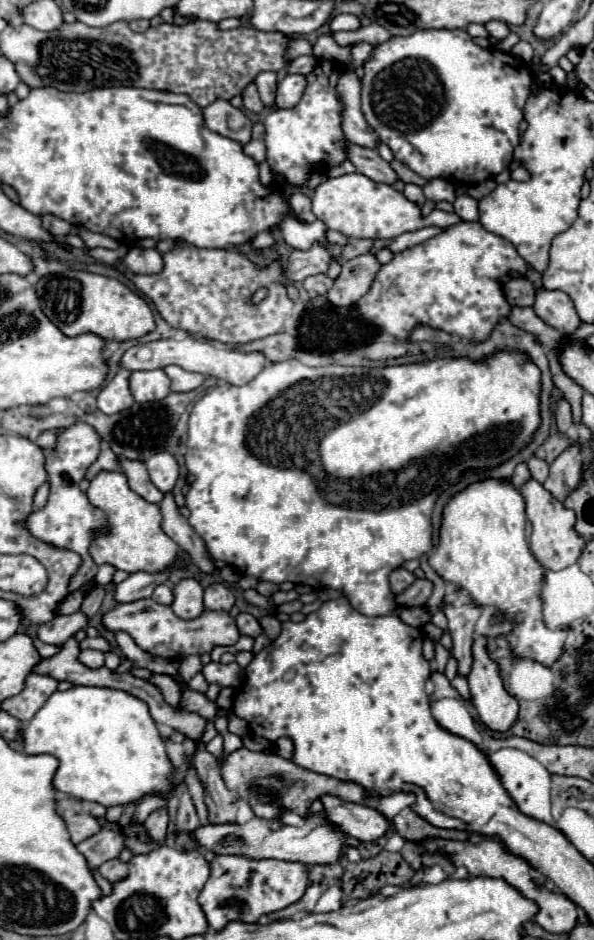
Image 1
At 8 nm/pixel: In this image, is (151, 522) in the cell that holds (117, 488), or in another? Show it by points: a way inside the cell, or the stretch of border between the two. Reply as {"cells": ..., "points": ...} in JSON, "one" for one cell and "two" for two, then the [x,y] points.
{"cells":"one","points":[[128,512]]}

